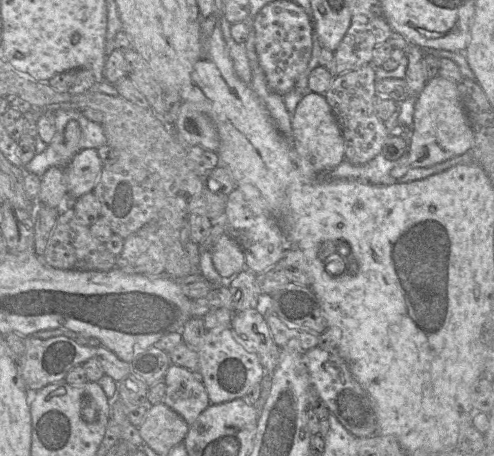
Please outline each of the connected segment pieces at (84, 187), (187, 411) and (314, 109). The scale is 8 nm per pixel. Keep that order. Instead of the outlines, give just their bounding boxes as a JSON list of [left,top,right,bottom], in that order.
[[63,149,102,199],[162,364,210,426],[291,91,344,172]]

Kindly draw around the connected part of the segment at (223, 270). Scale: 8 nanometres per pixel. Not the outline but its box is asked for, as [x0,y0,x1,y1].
[212,235,246,278]

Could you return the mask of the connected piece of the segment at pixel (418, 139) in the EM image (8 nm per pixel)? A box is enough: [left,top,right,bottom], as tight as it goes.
[408,75,473,168]

